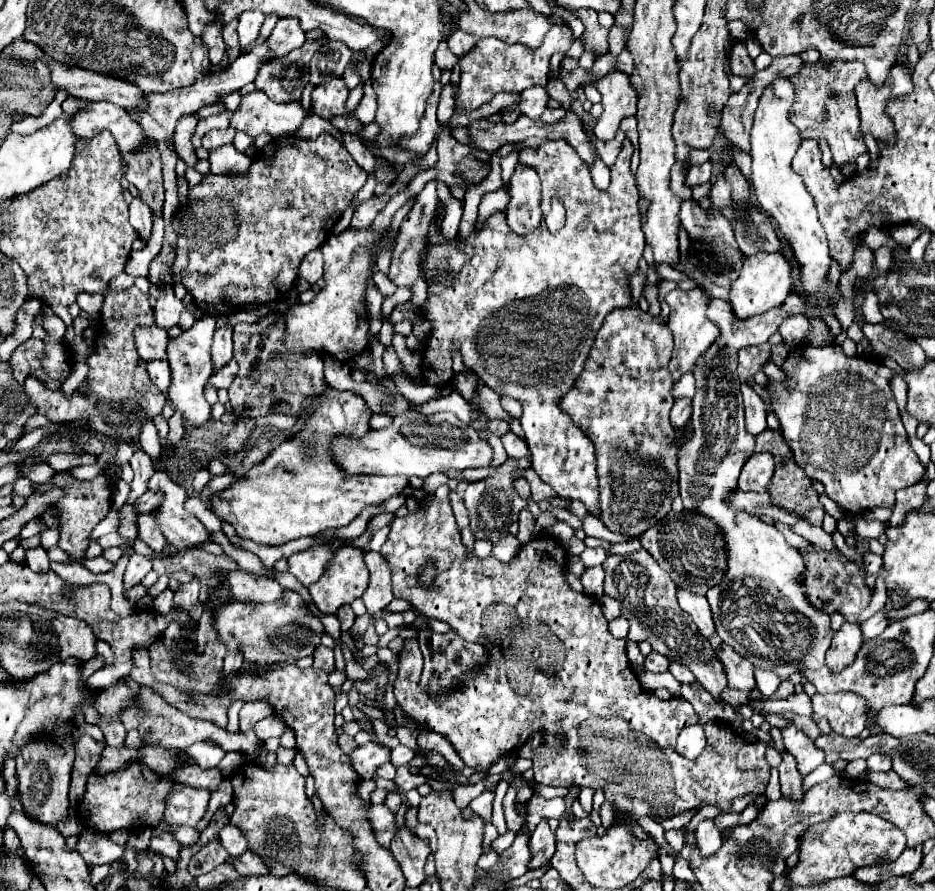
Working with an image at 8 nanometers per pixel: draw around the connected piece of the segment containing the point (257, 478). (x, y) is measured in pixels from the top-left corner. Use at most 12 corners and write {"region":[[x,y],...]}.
{"region":[[327,385],[299,433],[211,499],[239,537],[283,545],[349,525],[379,495],[329,461],[369,433]]}

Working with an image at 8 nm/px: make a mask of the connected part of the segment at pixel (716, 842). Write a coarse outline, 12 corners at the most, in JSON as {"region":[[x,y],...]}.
{"region":[[711,819],[695,829],[701,857],[709,857],[723,845]]}

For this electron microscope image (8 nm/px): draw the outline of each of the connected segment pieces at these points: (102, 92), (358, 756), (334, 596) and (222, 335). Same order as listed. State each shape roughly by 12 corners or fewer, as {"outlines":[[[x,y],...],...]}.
{"outlines":[[[53,59],[53,83],[85,101],[145,111],[147,93],[131,81]],[[369,741],[353,751],[351,763],[363,779],[391,759],[391,749]],[[365,551],[333,553],[309,593],[321,613],[361,597],[369,583]],[[233,327],[215,331],[211,355],[215,369],[233,357]]]}

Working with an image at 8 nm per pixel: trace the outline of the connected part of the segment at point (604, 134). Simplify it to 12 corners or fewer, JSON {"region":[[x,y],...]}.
{"region":[[613,69],[597,79],[603,115],[595,135],[615,137],[621,119],[635,115],[637,89]]}

